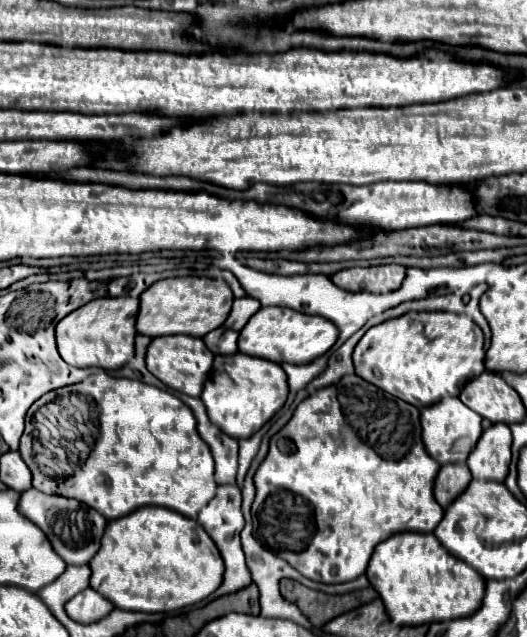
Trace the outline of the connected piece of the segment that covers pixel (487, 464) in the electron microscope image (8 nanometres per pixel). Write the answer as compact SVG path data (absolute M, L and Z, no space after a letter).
M493 424L487 428L473 452L467 466L475 480L503 482L511 462L511 430L507 424Z

